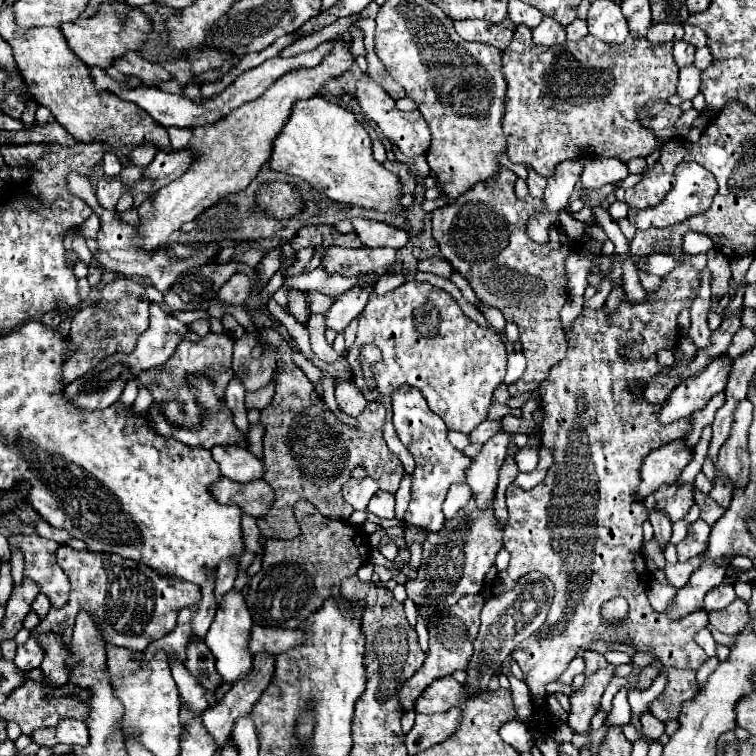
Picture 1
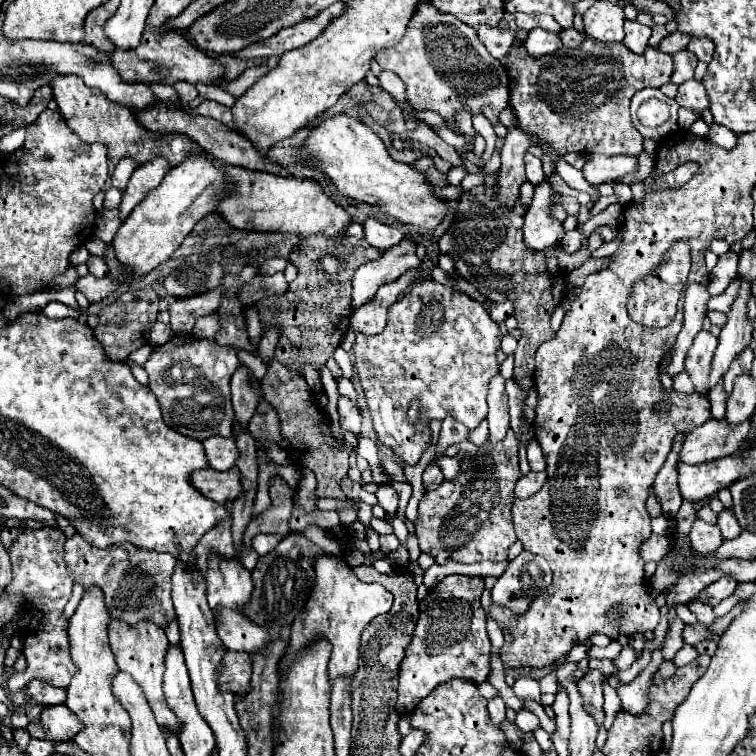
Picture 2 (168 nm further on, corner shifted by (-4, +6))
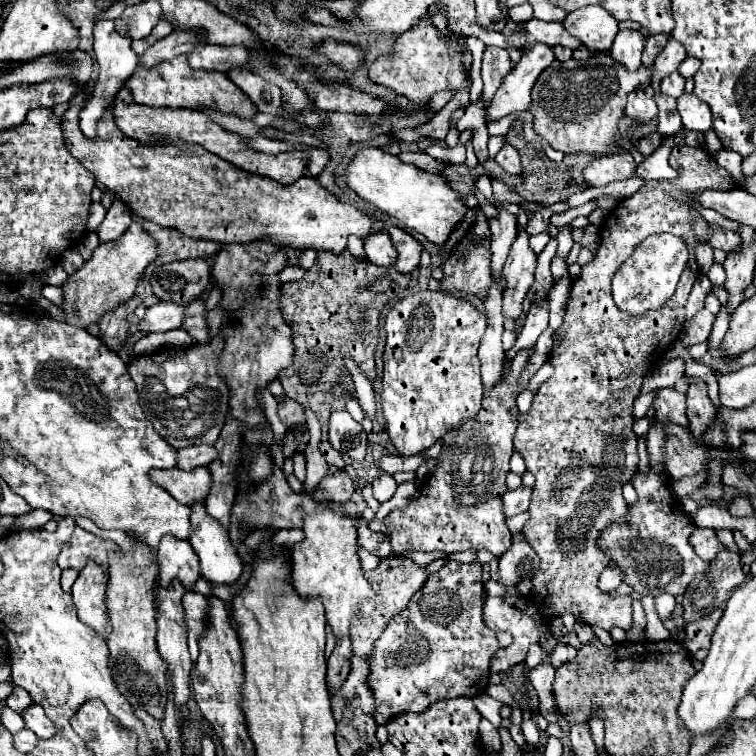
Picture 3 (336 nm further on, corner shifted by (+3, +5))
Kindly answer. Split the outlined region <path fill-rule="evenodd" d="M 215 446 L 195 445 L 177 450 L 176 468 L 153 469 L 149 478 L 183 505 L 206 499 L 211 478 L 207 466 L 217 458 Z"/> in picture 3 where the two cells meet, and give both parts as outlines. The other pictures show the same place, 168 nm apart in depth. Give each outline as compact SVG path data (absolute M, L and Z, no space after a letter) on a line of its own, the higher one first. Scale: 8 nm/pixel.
M195 445L177 450L176 469L191 471L195 468L207 467L209 462L217 458L215 446Z
M207 467L195 468L191 471L157 468L150 471L149 478L176 501L187 506L206 499L211 484Z

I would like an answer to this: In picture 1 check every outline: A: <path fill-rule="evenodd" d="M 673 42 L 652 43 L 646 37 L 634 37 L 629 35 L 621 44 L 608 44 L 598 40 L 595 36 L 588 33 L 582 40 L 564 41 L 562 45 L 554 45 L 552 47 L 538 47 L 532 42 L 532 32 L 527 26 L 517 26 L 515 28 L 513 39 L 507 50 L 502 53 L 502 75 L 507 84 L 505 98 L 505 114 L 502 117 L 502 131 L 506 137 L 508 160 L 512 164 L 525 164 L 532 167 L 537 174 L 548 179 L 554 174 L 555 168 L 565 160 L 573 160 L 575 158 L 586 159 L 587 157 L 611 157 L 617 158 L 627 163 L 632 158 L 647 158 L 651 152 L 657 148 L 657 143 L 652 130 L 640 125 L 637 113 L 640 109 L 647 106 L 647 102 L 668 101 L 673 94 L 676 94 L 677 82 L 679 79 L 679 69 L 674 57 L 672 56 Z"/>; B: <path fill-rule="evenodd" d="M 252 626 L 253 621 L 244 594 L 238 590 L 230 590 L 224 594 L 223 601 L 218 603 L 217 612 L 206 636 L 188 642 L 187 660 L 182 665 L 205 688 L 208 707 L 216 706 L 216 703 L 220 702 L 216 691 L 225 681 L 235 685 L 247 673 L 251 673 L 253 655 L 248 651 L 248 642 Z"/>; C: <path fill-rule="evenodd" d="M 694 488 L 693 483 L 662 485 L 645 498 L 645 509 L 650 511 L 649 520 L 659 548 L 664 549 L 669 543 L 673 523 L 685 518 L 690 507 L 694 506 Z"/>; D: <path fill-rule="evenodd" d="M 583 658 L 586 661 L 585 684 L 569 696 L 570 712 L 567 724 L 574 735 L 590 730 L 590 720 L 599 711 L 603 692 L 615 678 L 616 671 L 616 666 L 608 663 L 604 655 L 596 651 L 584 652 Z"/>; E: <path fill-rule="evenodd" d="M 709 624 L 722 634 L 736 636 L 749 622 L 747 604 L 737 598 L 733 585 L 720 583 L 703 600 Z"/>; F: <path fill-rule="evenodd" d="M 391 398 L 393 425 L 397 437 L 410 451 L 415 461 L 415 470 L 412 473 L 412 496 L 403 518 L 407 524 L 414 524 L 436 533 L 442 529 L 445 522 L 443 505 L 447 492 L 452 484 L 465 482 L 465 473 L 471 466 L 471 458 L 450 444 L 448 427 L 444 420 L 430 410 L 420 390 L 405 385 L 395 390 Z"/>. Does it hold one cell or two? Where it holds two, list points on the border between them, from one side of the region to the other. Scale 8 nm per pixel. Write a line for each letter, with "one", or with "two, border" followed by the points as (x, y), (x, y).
A: one
B: two, border (203, 639), (202, 641), (215, 658), (215, 669), (225, 680)
C: two, border (650, 511), (653, 508), (659, 509), (673, 522)
D: two, border (609, 663), (599, 669), (595, 669), (586, 677)
E: two, border (736, 598), (722, 609), (707, 612)
F: one

